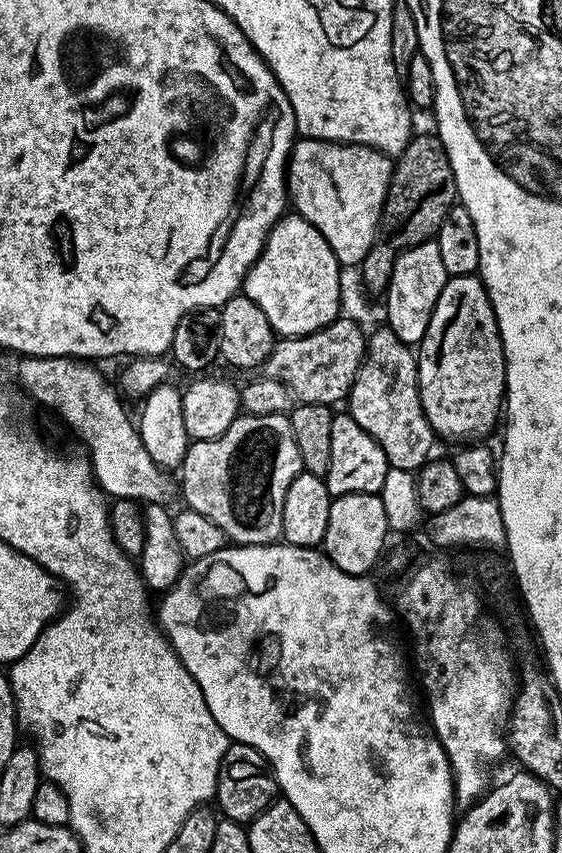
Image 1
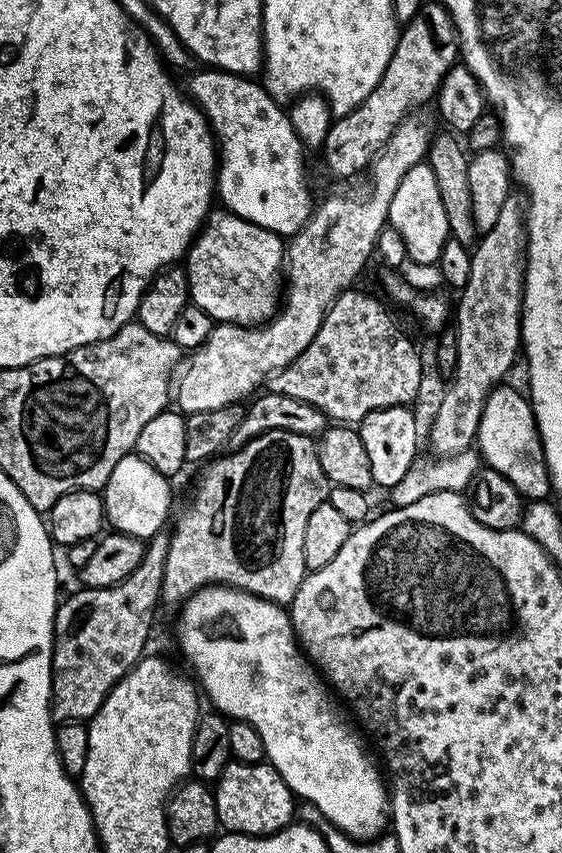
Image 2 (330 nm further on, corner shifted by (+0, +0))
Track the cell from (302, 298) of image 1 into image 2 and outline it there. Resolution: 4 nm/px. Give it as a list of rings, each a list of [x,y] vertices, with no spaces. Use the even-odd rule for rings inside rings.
[[[227,210],[209,212],[204,227],[192,241],[186,257],[188,294],[191,303],[202,306],[213,321],[225,324],[259,326],[272,319],[282,300],[282,273],[286,268],[286,244],[276,232],[266,230]]]

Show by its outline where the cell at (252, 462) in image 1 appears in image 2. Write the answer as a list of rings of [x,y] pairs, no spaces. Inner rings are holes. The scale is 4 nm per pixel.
[[[281,428],[270,430],[247,440],[241,448],[213,459],[204,470],[188,509],[181,514],[176,529],[170,532],[161,601],[165,605],[180,606],[202,588],[223,586],[249,592],[281,606],[291,605],[306,575],[302,558],[306,522],[318,506],[326,503],[330,491],[326,474],[322,474],[318,462],[316,440]]]

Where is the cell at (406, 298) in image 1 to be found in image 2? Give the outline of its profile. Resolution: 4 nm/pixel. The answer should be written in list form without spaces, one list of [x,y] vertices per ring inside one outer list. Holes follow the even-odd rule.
[[[427,162],[406,170],[402,182],[398,182],[398,190],[394,190],[394,202],[390,202],[388,224],[400,235],[404,252],[414,263],[439,265],[442,246],[446,246],[450,233],[446,209],[442,207],[442,194],[438,194],[438,178],[434,178],[434,170],[430,170]]]

